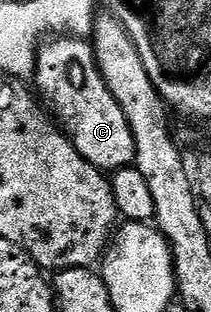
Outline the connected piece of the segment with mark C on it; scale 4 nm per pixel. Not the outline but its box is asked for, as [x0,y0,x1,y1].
[37,36,136,172]

